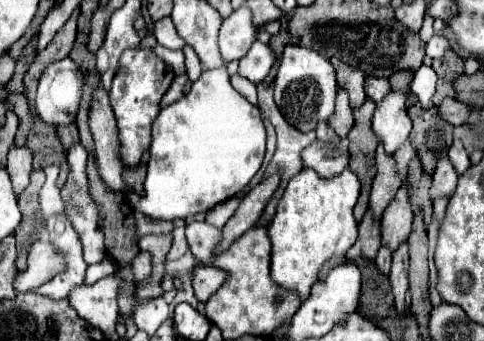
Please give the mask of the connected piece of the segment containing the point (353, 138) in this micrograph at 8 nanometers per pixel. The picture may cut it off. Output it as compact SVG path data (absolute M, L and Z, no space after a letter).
M366 100L358 110L354 110L354 128L348 134L348 150L350 150L350 170L354 170L358 174L358 178L362 180L362 190L360 190L360 198L358 204L354 208L354 216L356 220L362 220L362 214L368 208L368 198L370 198L370 188L372 188L372 180L374 180L374 152L378 146L378 138L372 130L372 114L374 114L376 104Z

